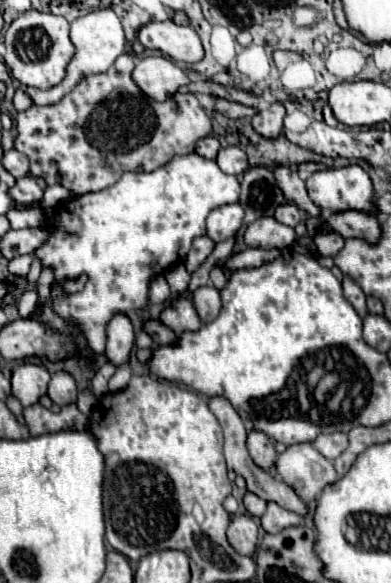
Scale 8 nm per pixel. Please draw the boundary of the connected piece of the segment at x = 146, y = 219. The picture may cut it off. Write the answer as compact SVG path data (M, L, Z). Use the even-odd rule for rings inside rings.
M186 154L186 156L174 156L166 166L160 166L158 170L154 172L126 172L114 186L108 186L106 190L98 190L98 192L90 192L90 194L80 194L80 196L72 196L68 202L64 202L56 214L46 222L46 228L48 228L48 238L46 242L36 248L34 256L40 258L42 266L44 268L52 268L54 270L54 284L52 284L52 310L62 316L70 326L78 328L80 334L84 334L88 346L94 350L94 354L104 354L104 344L106 344L106 322L110 320L112 314L116 312L130 312L130 310L136 310L136 308L142 308L146 302L148 302L148 286L150 286L150 280L156 276L156 274L162 274L166 272L172 264L176 262L182 262L192 246L192 240L206 234L206 216L210 210L222 206L222 204L232 204L232 202L238 202L238 196L240 196L240 182L236 180L236 176L230 176L230 174L224 174L218 164L214 160L206 160L198 154ZM78 274L86 274L88 276L88 282L82 290L78 290L78 294L62 294L62 298L58 298L58 282L62 282L62 278L78 278Z

